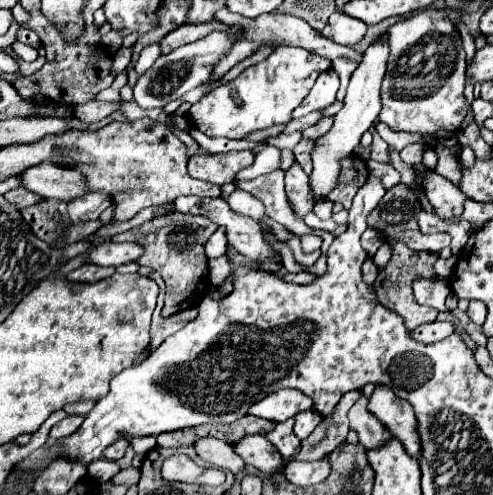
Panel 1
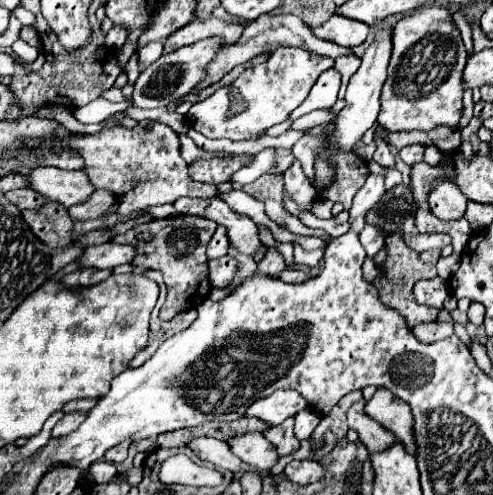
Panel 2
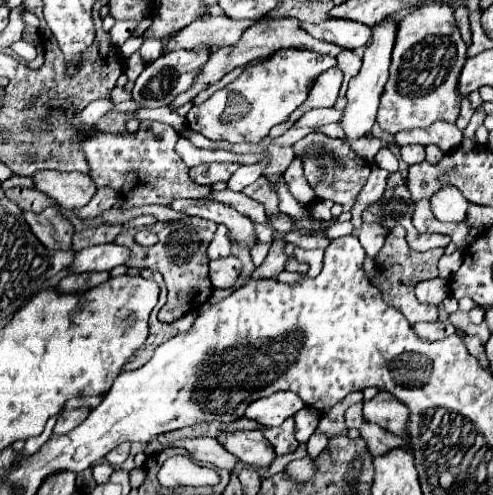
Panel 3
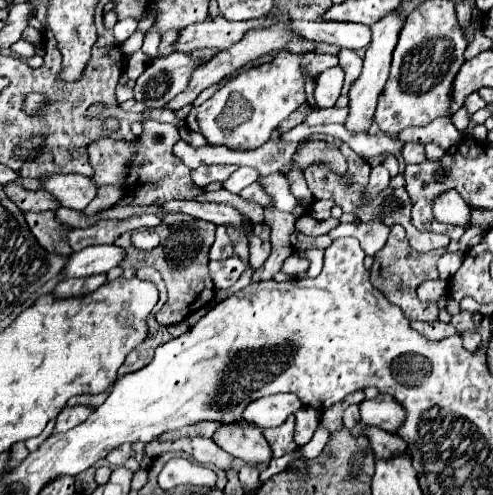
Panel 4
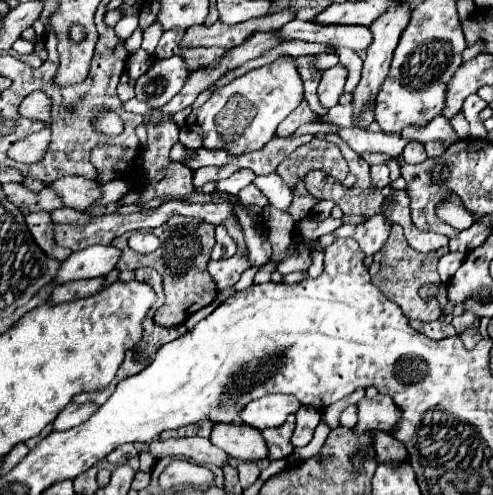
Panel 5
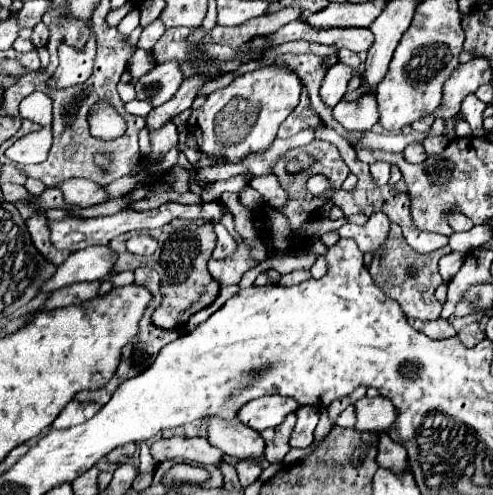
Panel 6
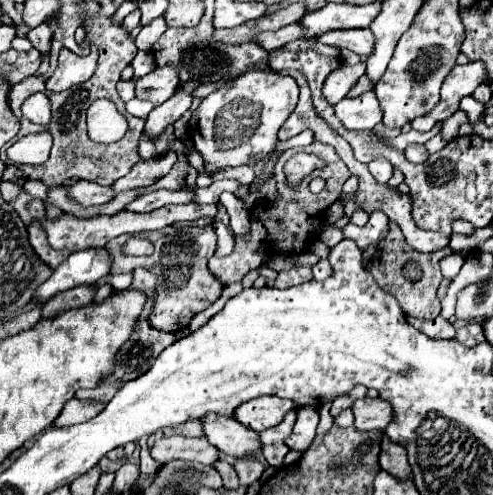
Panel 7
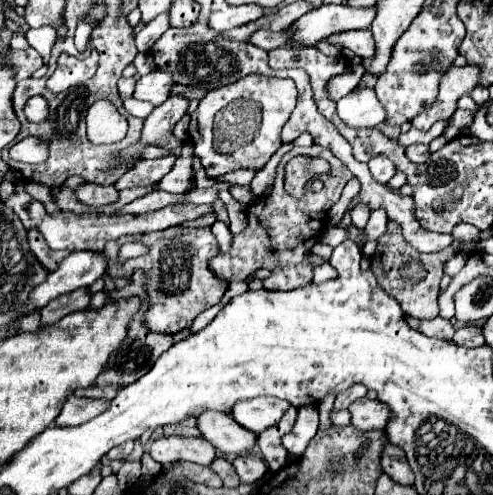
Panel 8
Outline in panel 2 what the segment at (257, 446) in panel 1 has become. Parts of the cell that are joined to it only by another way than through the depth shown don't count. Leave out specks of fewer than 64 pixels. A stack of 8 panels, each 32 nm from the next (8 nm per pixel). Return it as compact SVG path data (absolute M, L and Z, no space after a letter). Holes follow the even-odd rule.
M246 432L242 436L232 436L226 440L226 444L242 462L254 466L256 470L268 472L278 460L276 450L272 448L272 444L268 444L262 432Z

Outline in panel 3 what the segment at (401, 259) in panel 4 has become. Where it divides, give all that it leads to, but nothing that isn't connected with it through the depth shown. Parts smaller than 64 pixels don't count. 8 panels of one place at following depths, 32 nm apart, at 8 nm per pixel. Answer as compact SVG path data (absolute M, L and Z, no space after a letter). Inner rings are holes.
M396 226L396 228L390 230L386 244L382 246L382 250L374 258L376 260L376 274L372 276L370 282L382 292L382 296L388 304L398 308L406 316L406 320L410 324L414 324L414 322L434 322L434 320L438 320L438 308L434 304L420 304L414 296L414 288L416 288L418 282L438 276L436 264L438 264L438 258L442 254L444 254L444 250L440 250L440 248L428 250L428 252L414 252L406 242L404 228Z

